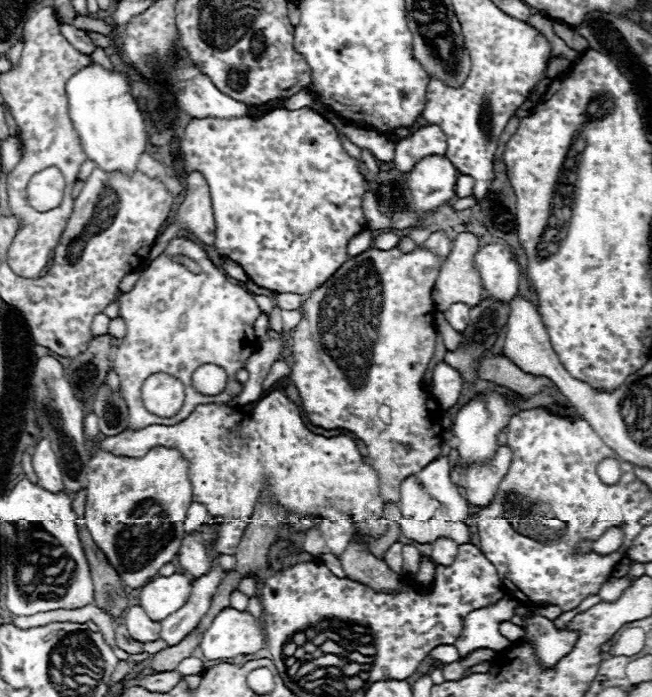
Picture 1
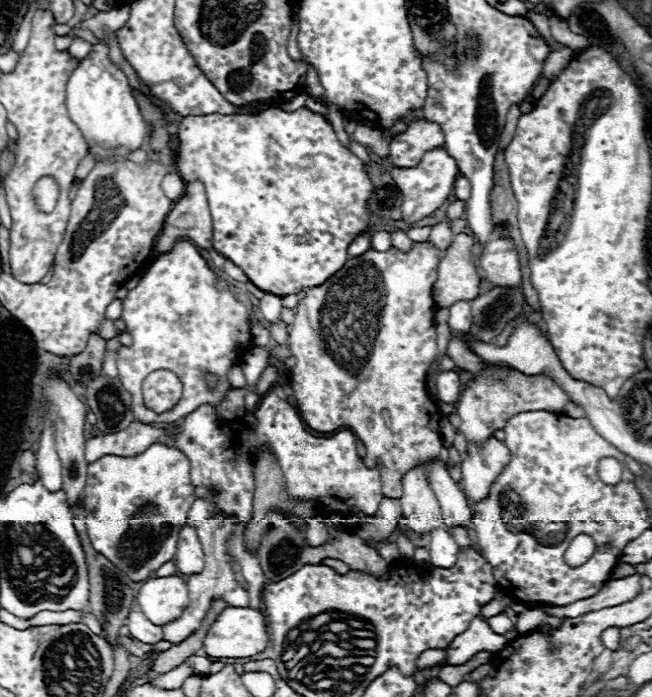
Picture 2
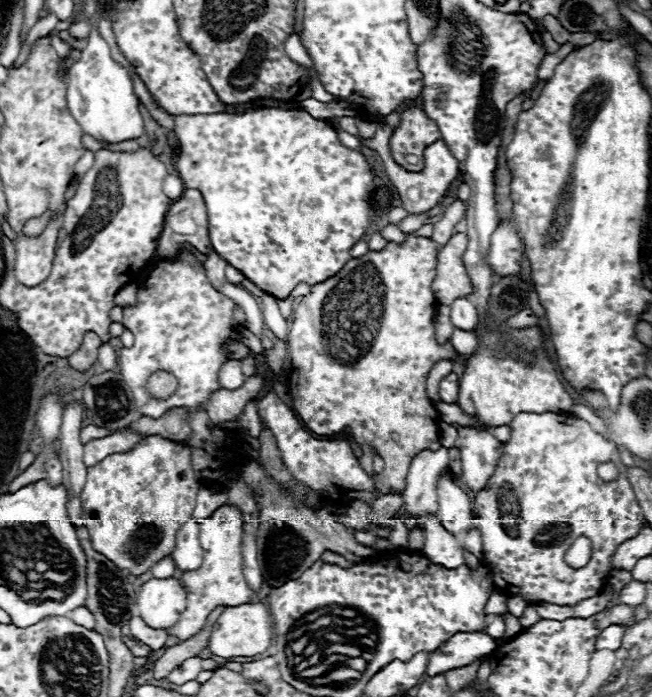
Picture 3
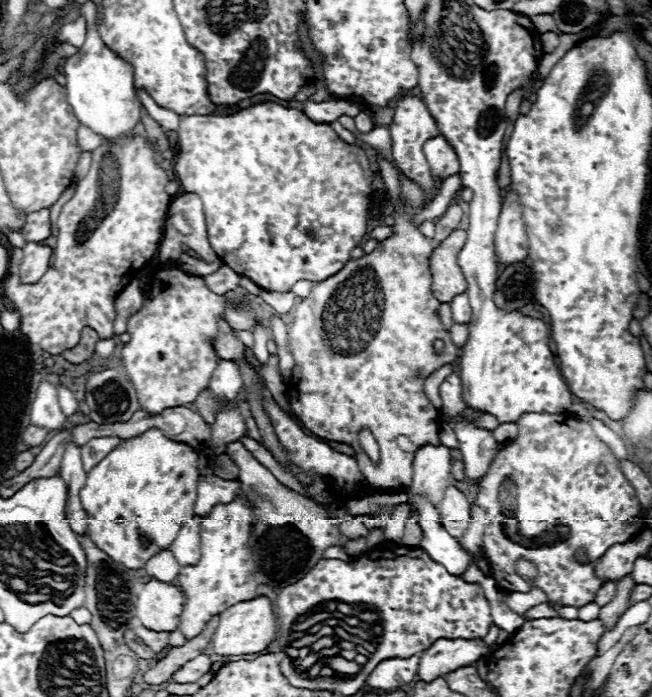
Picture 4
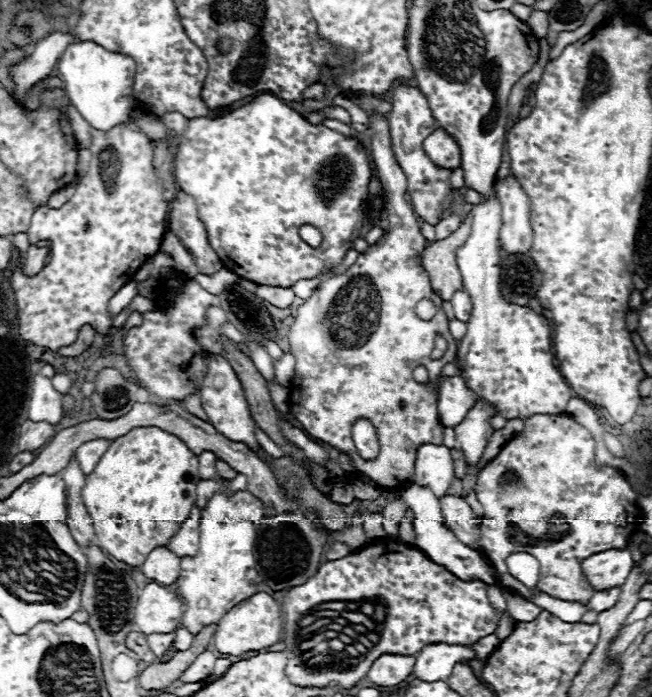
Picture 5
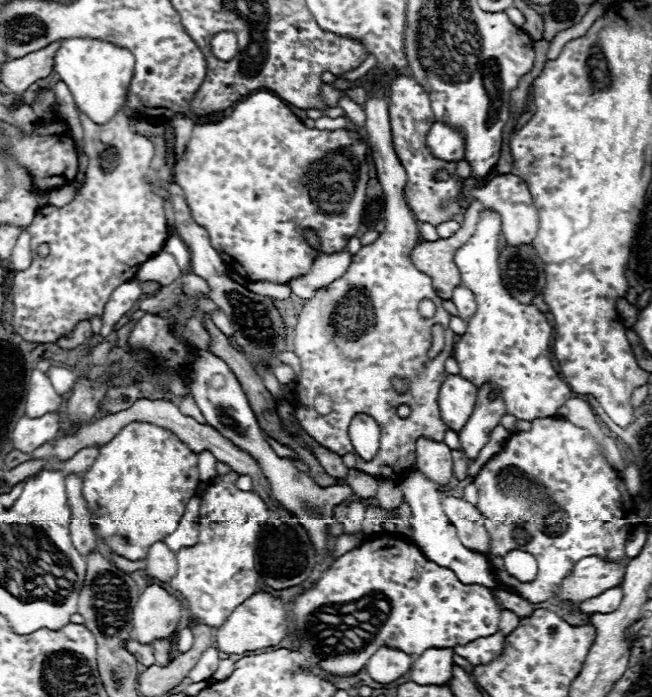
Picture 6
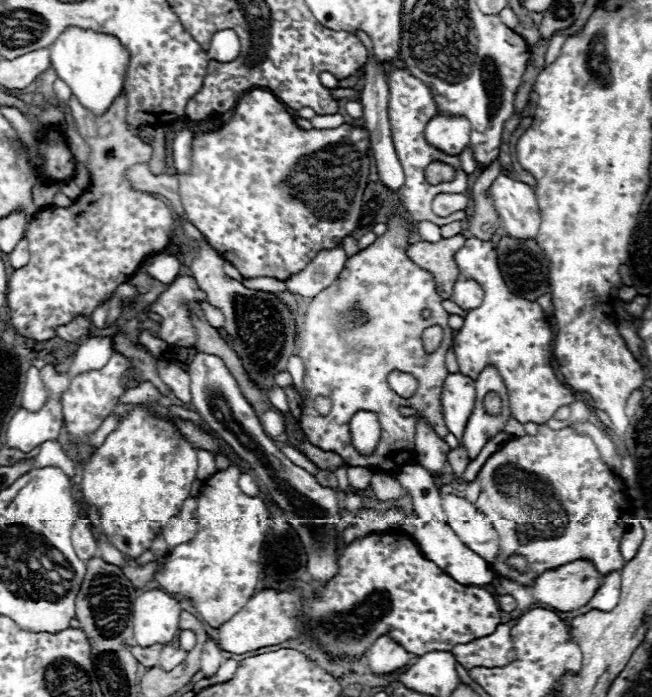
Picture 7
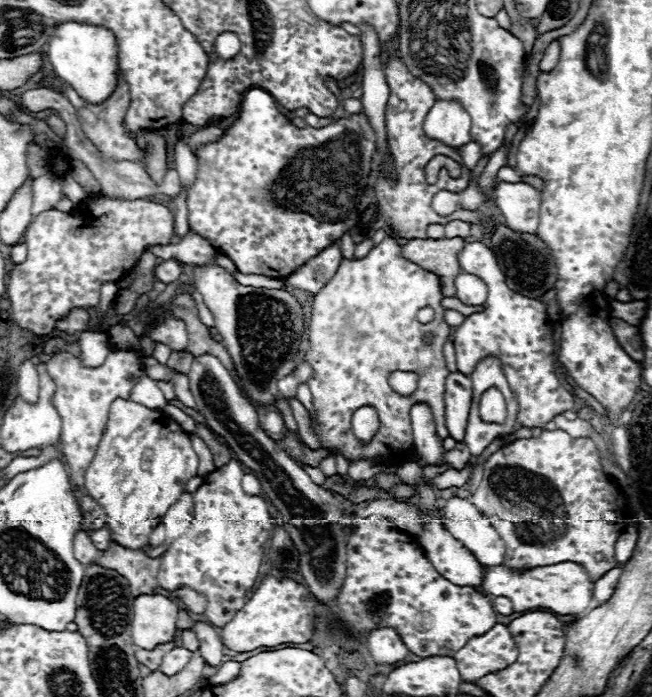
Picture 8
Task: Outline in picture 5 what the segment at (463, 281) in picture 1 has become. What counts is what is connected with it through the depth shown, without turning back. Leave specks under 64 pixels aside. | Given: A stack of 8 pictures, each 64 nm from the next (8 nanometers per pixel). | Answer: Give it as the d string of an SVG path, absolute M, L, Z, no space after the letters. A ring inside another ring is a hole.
M468 214L468 218L458 230L454 230L444 240L436 240L422 254L422 266L426 266L432 288L442 300L450 300L454 292L464 288L462 274L456 266L456 250L470 236L470 220L472 220L472 214Z

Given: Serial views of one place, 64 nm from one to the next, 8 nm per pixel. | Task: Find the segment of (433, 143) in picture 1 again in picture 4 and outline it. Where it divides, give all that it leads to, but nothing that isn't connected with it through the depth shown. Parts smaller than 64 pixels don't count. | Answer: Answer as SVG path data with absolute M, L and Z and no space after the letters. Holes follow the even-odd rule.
M408 94L404 98L400 98L396 102L396 114L394 114L394 122L390 124L390 136L392 136L392 156L394 156L394 162L396 166L408 176L408 178L414 178L416 182L422 182L424 188L432 188L432 176L430 176L430 168L428 168L428 162L424 158L424 152L422 152L422 146L426 140L438 136L438 126L434 122L434 118L430 116L430 112L426 110L426 104L414 96L414 94Z

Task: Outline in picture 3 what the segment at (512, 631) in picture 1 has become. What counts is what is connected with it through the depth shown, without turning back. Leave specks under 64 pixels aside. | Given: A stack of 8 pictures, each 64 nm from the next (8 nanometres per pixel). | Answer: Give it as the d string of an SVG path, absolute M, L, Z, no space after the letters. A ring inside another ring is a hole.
M490 616L490 618L488 618L486 632L488 632L492 638L502 638L502 636L504 636L504 630L506 630L506 622L504 622L502 616Z

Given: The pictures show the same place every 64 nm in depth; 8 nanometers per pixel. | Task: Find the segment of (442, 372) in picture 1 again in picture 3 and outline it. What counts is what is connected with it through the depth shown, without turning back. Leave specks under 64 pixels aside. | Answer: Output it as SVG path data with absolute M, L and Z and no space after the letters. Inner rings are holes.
M450 372L446 378L442 378L442 382L440 382L440 400L448 402L448 404L458 402L458 376L454 372Z

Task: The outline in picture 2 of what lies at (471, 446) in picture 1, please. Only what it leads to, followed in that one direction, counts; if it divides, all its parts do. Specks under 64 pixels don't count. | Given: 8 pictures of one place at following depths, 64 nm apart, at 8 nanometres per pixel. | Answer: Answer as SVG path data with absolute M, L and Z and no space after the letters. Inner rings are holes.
M510 370L506 376L506 382L498 380L498 372L484 372L482 376L474 376L474 380L464 388L460 402L458 402L458 418L460 426L456 432L464 436L466 444L484 444L488 438L492 438L494 430L500 430L506 426L506 422L520 412L528 410L550 410L550 412L562 412L564 406L570 402L570 398L564 394L564 390L554 384L548 376L526 376L518 370Z

